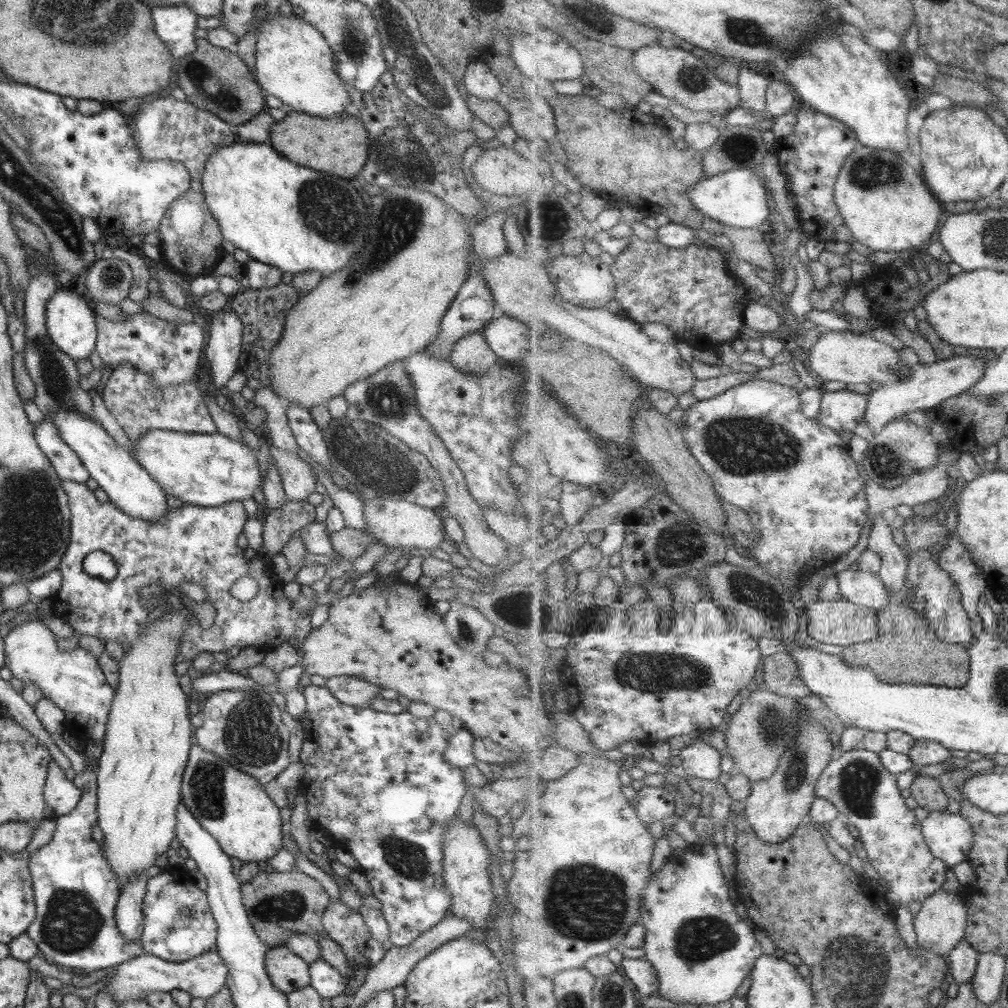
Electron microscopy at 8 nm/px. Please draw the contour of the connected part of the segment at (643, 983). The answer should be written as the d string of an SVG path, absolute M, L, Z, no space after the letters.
M623 958L619 964L621 971L635 983L641 997L658 993L660 982L657 971L646 958Z

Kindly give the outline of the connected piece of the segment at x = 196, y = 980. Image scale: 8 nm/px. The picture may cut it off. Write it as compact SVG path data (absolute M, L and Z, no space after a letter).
M209 951L179 963L165 962L150 954L137 955L116 964L113 971L102 979L105 980L104 992L119 1007L123 1002L144 1001L144 996L148 992L169 992L173 989L181 989L190 997L207 1001L207 998L211 998L218 990L221 990L226 976L224 962L217 953Z

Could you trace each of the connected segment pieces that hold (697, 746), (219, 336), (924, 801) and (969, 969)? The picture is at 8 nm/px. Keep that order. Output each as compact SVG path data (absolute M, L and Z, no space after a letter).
M694 738L688 747L681 750L678 762L689 777L717 780L723 772L723 754L724 752L717 752L705 738Z
M231 310L212 314L209 337L203 350L209 372L209 390L225 388L226 382L238 370L241 335L241 323Z
M917 776L910 786L910 792L918 805L929 813L937 810L947 810L951 800L944 792L942 785L939 784L937 777L933 776Z
M965 938L948 953L949 968L954 982L958 985L972 982L977 972L980 952L973 948L973 945Z

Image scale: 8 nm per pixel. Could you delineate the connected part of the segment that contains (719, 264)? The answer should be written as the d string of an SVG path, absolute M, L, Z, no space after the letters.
M635 239L611 265L618 291L616 300L621 304L622 314L641 326L648 323L665 324L677 334L679 341L701 350L714 350L722 343L742 339L745 308L750 304L750 295L737 277L727 268L723 251L707 244L691 244L687 248L667 247L659 240L643 242Z

